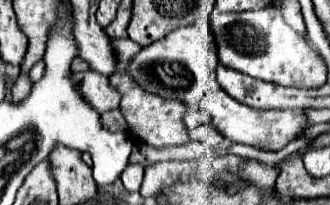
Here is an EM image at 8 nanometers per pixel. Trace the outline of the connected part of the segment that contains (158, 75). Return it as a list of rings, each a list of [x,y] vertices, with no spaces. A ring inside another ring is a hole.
[[[195,25],[171,31],[165,39],[143,47],[127,67],[127,73],[147,91],[161,95],[165,99],[181,99],[213,119],[213,125],[233,143],[251,145],[263,151],[281,151],[287,143],[301,137],[307,129],[307,119],[303,109],[293,111],[259,111],[239,101],[231,99],[215,79],[215,69],[219,65],[215,37],[209,27],[199,29]]]

